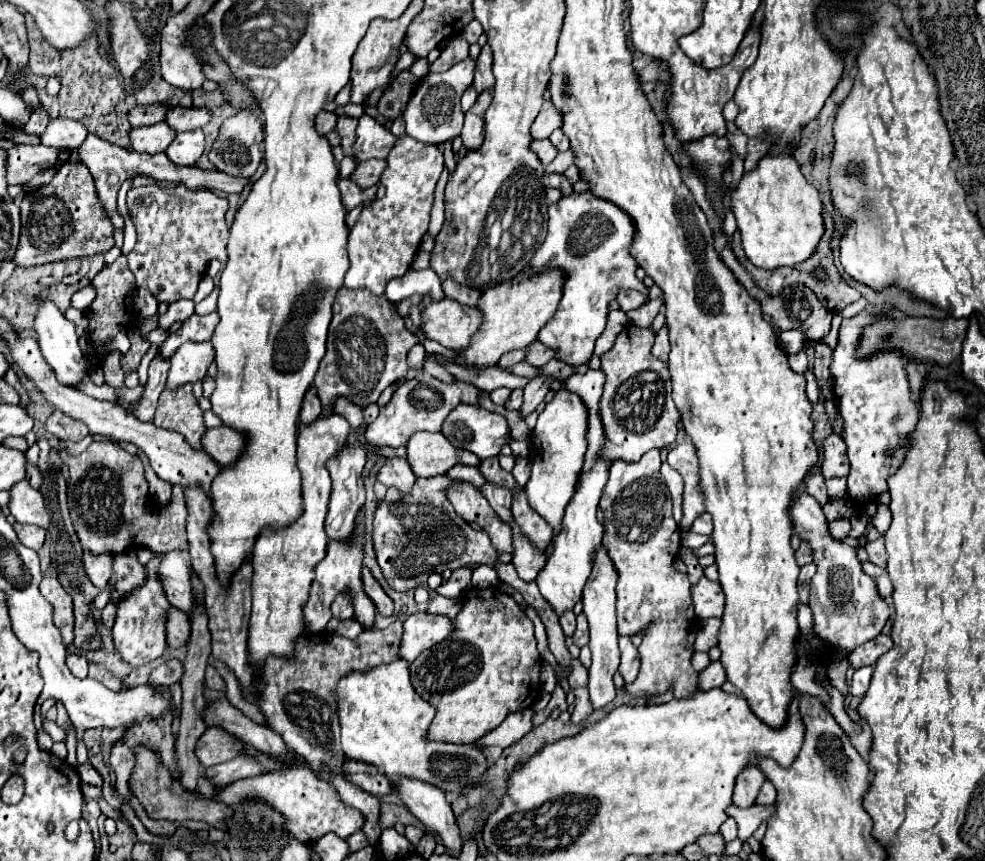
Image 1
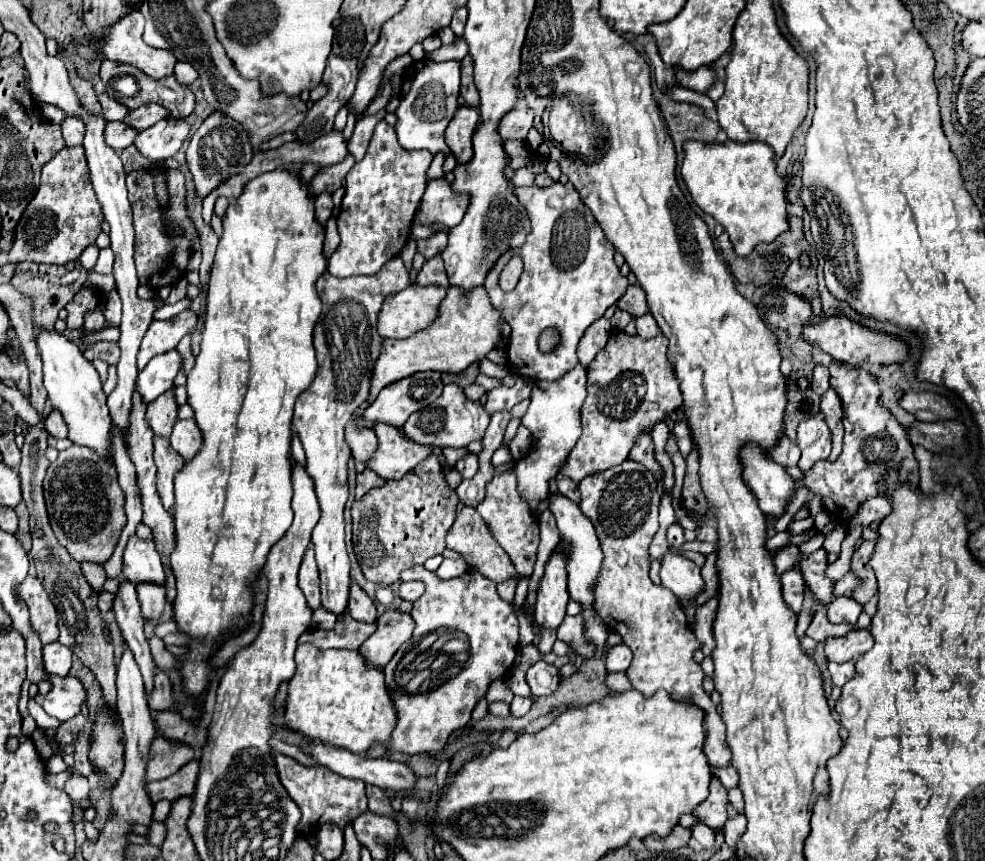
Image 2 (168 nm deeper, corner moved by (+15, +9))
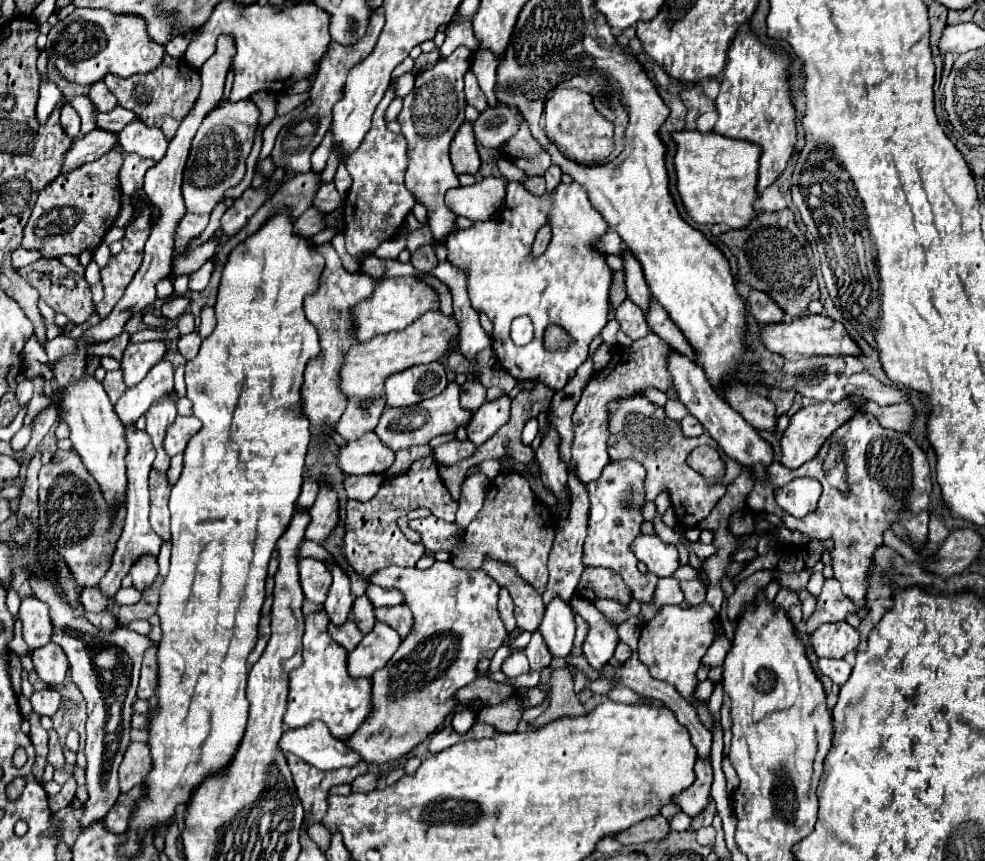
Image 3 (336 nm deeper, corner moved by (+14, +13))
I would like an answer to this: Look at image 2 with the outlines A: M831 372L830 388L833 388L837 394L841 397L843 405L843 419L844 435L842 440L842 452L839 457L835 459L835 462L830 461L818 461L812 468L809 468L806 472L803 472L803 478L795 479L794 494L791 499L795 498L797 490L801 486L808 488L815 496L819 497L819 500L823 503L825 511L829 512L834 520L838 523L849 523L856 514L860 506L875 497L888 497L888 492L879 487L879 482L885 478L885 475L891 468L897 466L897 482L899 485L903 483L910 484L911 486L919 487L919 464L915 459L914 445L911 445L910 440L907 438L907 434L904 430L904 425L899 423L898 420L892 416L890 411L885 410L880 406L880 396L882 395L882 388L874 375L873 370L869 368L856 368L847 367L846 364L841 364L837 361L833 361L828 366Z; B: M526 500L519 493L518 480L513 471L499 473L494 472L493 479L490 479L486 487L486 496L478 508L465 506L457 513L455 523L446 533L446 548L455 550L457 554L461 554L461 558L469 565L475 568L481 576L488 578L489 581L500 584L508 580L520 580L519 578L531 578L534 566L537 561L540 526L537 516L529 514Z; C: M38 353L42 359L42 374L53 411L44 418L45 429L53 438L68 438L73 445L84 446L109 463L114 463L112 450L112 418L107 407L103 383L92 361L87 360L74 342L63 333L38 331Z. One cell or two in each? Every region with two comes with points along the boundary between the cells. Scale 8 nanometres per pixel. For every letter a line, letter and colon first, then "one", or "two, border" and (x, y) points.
A: one
B: two, border (476, 508), (496, 543), (512, 561), (514, 569), (521, 575)
C: two, border (53, 409), (61, 416), (66, 426), (67, 437)

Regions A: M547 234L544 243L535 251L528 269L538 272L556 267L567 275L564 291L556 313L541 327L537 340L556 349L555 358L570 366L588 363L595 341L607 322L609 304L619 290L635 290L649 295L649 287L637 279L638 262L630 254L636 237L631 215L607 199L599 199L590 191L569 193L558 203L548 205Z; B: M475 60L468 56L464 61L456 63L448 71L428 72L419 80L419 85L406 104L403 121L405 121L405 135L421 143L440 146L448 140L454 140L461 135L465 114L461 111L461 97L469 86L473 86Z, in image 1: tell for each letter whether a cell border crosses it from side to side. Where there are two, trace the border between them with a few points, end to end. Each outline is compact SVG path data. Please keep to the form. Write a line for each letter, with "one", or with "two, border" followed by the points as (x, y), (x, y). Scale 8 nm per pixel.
A: one
B: one

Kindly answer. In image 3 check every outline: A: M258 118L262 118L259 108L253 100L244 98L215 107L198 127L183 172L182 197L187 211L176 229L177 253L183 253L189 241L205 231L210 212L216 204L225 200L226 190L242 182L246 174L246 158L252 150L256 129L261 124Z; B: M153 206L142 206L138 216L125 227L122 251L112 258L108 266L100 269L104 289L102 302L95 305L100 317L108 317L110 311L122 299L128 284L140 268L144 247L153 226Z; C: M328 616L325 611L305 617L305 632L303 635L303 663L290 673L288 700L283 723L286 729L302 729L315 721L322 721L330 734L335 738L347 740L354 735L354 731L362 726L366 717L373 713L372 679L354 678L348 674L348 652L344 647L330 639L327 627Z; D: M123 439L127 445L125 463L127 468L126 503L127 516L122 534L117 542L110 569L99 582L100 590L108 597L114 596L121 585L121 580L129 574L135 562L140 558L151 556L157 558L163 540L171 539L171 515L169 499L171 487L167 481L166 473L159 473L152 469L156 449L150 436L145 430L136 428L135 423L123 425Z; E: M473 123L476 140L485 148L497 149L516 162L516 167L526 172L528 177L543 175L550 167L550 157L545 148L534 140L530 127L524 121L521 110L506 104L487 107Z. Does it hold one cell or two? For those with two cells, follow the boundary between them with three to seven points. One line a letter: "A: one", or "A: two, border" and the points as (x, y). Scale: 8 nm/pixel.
A: one
B: one
C: one
D: two, border (151, 468), (148, 475), (148, 521), (149, 525), (162, 540)
E: two, border (523, 120), (517, 131), (497, 149)

